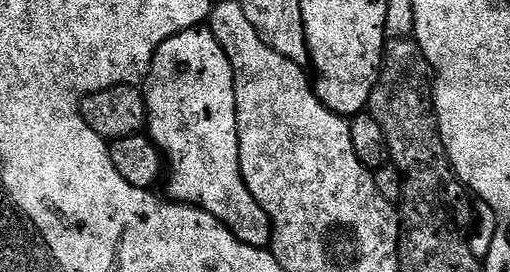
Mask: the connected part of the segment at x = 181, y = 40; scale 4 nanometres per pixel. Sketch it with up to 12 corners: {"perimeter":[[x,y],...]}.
{"perimeter":[[202,24],[143,82],[168,197],[273,240],[239,164],[231,60]]}

